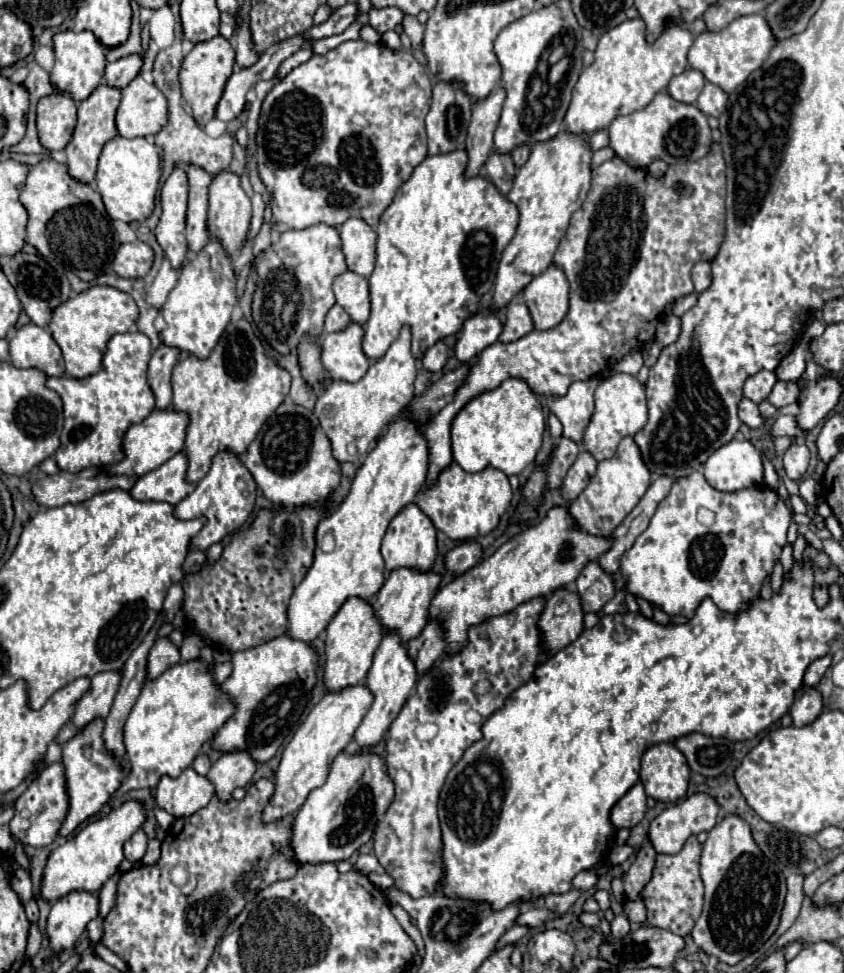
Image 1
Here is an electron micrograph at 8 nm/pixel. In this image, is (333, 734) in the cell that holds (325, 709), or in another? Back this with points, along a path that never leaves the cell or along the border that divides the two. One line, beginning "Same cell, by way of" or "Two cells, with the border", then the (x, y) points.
Same cell, by way of (330, 722)

